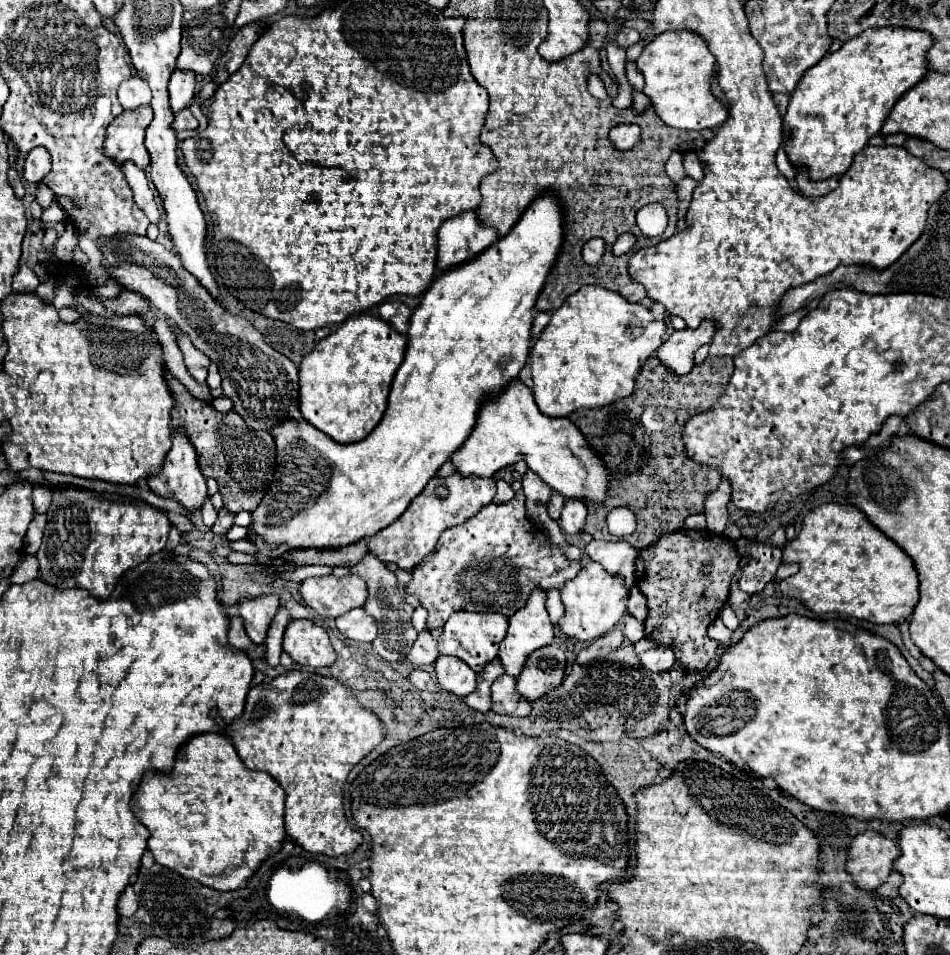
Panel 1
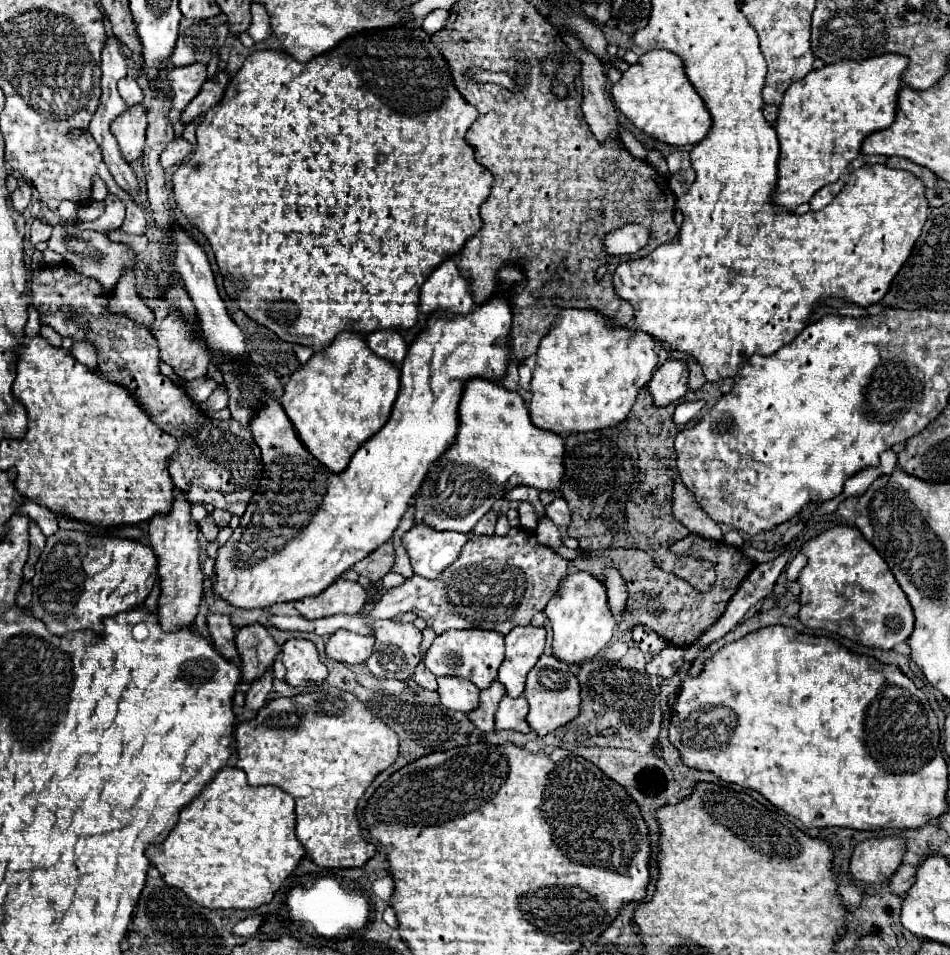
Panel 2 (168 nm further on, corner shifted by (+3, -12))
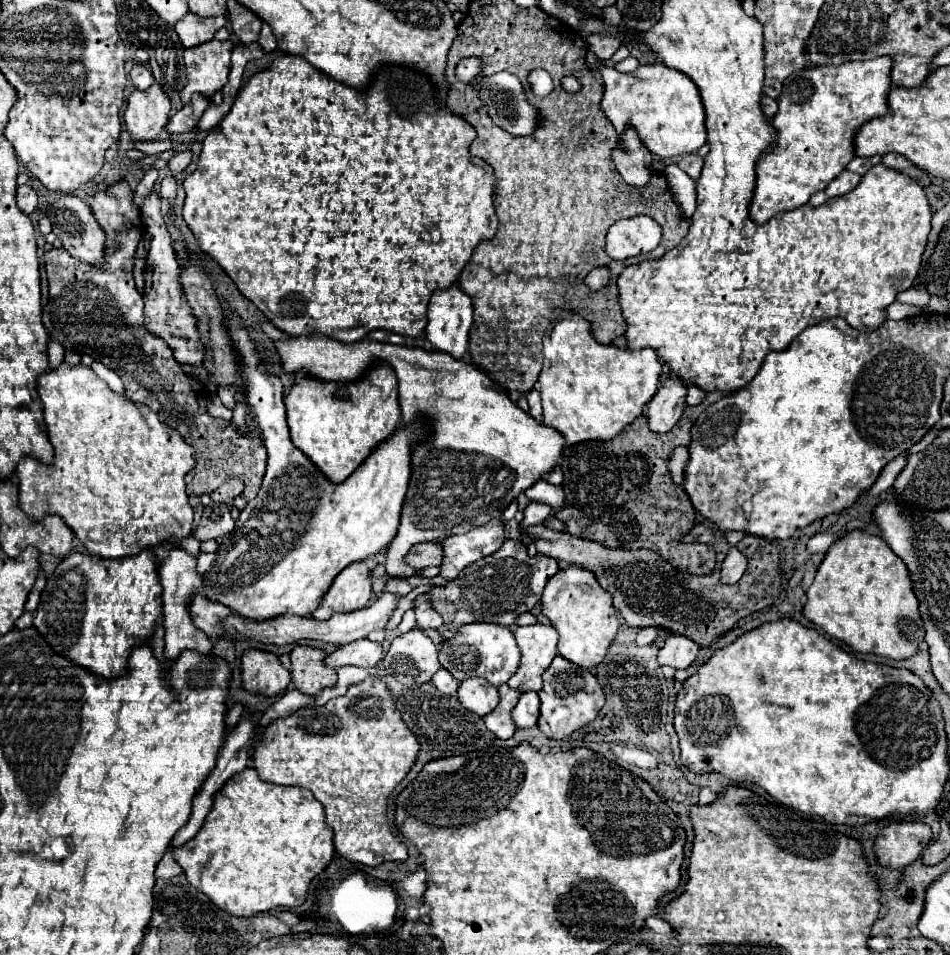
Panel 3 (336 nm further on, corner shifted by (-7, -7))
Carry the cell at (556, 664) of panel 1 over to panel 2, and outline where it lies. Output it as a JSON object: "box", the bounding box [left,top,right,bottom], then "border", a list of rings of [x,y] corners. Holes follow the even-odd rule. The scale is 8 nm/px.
{"box":[522,654,580,736],"border":[[[546,654],[540,656],[536,666],[526,676],[526,690],[522,696],[528,700],[530,706],[526,720],[530,728],[540,736],[556,730],[562,724],[568,724],[574,716],[578,716],[578,708],[580,708],[578,680],[570,670],[570,666],[554,656],[546,656]]]}

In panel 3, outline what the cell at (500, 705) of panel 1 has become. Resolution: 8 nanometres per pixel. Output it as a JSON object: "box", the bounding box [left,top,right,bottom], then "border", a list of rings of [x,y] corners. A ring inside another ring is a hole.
{"box":[512,691,540,729],"border":[[[534,691],[522,693],[518,705],[512,711],[512,717],[514,717],[516,727],[520,727],[520,729],[524,729],[524,727],[536,727],[538,715],[540,715],[538,693],[534,693]]]}

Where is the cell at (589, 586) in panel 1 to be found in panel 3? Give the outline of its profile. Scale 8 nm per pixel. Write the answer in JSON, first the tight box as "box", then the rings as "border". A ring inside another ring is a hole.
{"box":[540,567,618,669],"border":[[[564,567],[560,569],[544,587],[540,599],[542,615],[546,615],[552,627],[560,633],[558,655],[570,663],[590,669],[604,661],[610,643],[618,633],[618,615],[612,605],[612,597],[598,585],[592,571],[582,567]]]}

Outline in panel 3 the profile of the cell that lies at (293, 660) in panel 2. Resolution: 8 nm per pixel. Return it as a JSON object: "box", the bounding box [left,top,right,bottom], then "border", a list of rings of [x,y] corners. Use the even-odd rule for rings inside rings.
{"box":[290,645,336,695],"border":[[[296,645],[290,653],[294,689],[306,695],[318,695],[322,689],[336,685],[336,671],[324,665],[326,653],[314,647]]]}

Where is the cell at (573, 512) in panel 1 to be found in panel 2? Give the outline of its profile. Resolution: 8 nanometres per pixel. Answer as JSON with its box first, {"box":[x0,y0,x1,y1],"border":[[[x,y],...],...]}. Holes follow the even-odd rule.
{"box":[546,494,570,528],"border":[[[558,494],[558,496],[554,498],[554,502],[546,508],[546,514],[554,520],[556,526],[560,526],[560,528],[568,528],[568,526],[570,526],[570,508],[568,508],[566,500],[562,500],[560,494]]]}

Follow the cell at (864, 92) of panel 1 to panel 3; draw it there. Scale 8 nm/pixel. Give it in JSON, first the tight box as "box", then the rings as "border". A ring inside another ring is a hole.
{"box":[750,57,890,225],"border":[[[876,57],[870,61],[850,61],[844,65],[808,67],[792,73],[784,81],[782,93],[778,97],[778,113],[770,121],[778,139],[764,151],[756,165],[756,189],[750,201],[750,219],[754,223],[764,225],[782,211],[792,211],[806,205],[812,193],[826,189],[826,185],[846,169],[846,165],[854,159],[852,141],[856,129],[866,121],[888,113],[890,67],[890,57]]]}

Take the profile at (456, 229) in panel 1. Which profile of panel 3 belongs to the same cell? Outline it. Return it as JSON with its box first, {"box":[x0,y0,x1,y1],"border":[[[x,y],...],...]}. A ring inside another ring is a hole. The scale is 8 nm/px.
{"box":[424,283,472,359],"border":[[[454,283],[450,289],[436,291],[428,305],[428,325],[424,331],[424,337],[432,343],[434,351],[442,351],[452,355],[454,359],[462,359],[468,349],[468,331],[472,327],[472,299],[460,291],[460,287]]]}

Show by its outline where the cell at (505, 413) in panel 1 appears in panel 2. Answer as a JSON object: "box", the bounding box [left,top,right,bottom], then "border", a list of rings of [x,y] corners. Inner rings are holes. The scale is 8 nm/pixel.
{"box":[414,378,562,532],"border":[[[472,378],[466,382],[460,400],[460,430],[456,442],[428,470],[426,480],[418,492],[414,522],[426,522],[436,530],[470,532],[476,522],[492,508],[494,500],[502,496],[502,490],[506,492],[520,484],[548,492],[558,490],[562,484],[562,452],[562,436],[536,428],[530,422],[526,404],[518,392],[510,392],[504,386],[492,384],[484,378]]]}

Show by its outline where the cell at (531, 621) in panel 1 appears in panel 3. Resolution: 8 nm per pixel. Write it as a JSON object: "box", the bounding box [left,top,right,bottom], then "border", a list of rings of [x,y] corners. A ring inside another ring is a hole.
{"box":[508,625,558,691],"border":[[[526,625],[514,631],[518,647],[522,651],[522,661],[518,671],[512,675],[508,685],[518,691],[540,691],[542,689],[542,673],[550,667],[556,657],[558,633],[552,625]]]}

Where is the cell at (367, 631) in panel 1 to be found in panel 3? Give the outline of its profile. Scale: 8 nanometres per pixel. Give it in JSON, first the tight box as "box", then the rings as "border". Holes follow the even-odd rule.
{"box":[324,639,384,669],"border":[[[358,639],[358,641],[352,641],[352,643],[338,647],[332,655],[328,655],[324,659],[324,663],[330,669],[340,669],[346,665],[370,669],[370,667],[376,667],[382,657],[384,657],[382,645],[372,643],[370,639]]]}

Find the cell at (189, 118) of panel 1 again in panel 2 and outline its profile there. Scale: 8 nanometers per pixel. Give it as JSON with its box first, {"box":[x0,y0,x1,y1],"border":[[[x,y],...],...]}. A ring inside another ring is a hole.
{"box":[160,136,192,170],"border":[[[174,136],[174,140],[160,154],[160,164],[162,164],[164,170],[168,170],[170,166],[182,162],[190,152],[192,152],[192,144],[182,136]]]}

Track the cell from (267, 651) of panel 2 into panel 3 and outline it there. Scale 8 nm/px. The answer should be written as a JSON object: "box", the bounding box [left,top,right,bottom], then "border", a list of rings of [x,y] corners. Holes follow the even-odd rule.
{"box":[242,649,290,697],"border":[[[250,649],[242,657],[242,687],[250,693],[276,697],[290,685],[290,671],[282,667],[276,655]]]}

